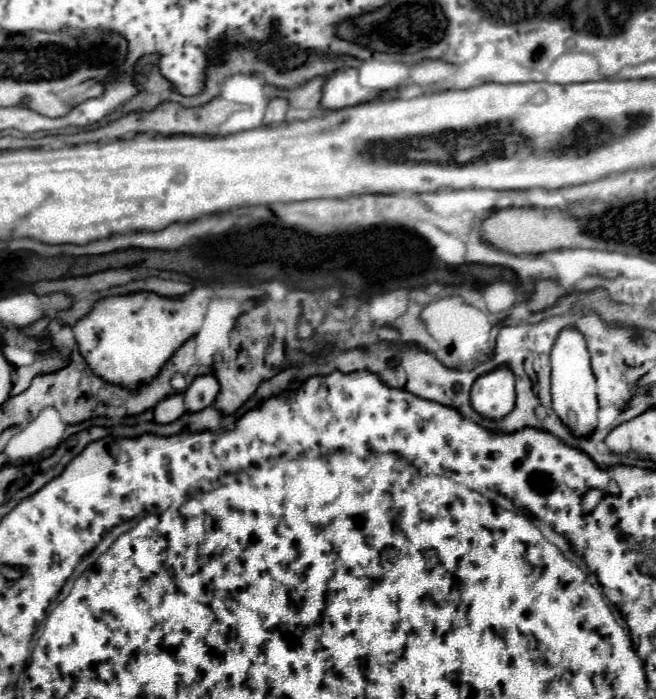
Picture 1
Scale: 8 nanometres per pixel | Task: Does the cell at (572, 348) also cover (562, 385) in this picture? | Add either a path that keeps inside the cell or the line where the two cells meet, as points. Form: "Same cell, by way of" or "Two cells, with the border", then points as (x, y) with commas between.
Same cell, by way of (571, 367)

